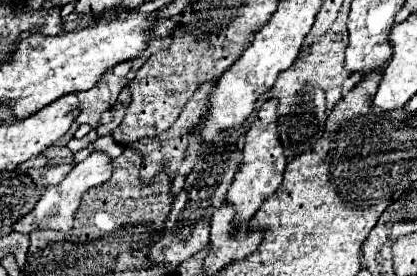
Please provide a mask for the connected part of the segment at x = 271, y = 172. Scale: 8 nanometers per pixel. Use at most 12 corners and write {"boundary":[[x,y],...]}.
{"boundary":[[277,99],[251,123],[229,187],[243,227],[283,181]]}

